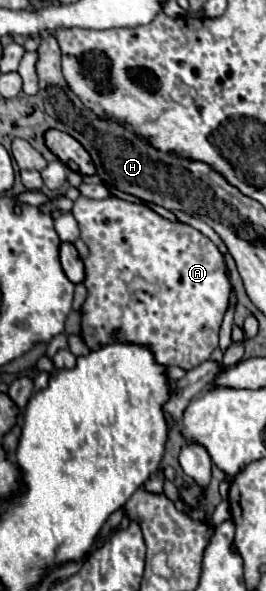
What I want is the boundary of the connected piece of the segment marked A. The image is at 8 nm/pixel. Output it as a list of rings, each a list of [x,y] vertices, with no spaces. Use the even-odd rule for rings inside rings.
[[[78,196],[72,206],[72,214],[80,226],[80,238],[90,250],[84,260],[84,286],[88,288],[88,298],[82,306],[82,338],[86,346],[90,350],[100,350],[112,342],[138,344],[146,346],[158,364],[180,366],[182,370],[192,370],[206,362],[218,348],[220,326],[232,298],[232,282],[216,244],[184,222],[162,218],[144,202],[128,202],[118,196],[102,200]],[[134,278],[142,278],[156,286],[156,294],[142,290],[132,294],[128,286]]]

